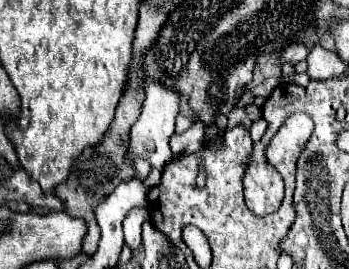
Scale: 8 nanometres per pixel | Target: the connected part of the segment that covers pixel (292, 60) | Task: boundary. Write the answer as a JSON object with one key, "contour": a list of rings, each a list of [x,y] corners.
{"contour":[[[294,43],[290,45],[286,51],[282,51],[278,55],[280,63],[290,63],[290,65],[296,65],[300,61],[304,61],[308,57],[308,47],[306,45],[300,45],[300,43]]]}

